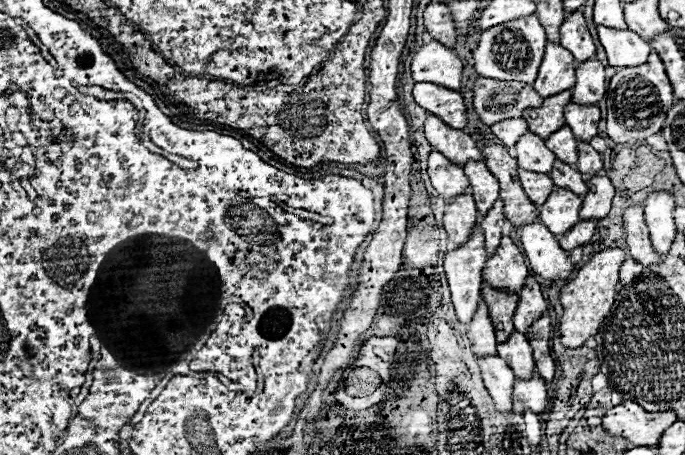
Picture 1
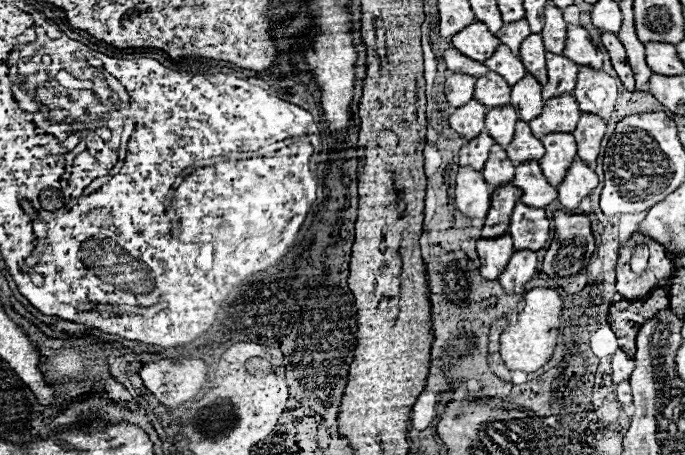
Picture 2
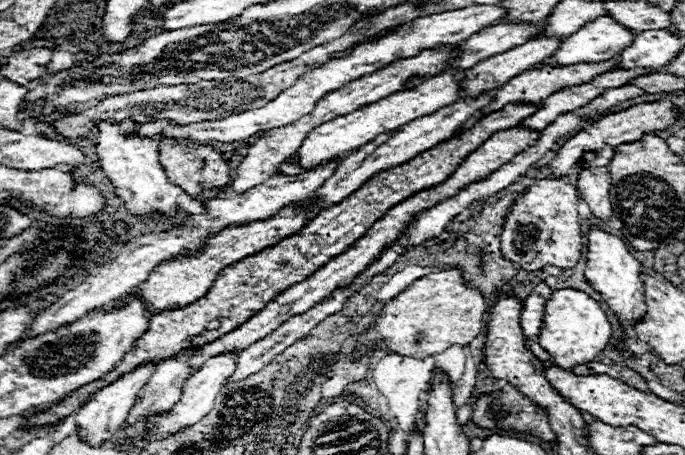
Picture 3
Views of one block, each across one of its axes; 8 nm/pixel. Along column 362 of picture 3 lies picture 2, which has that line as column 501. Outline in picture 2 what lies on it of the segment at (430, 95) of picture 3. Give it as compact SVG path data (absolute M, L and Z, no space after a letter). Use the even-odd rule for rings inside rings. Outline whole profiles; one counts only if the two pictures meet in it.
M512 106L492 108L486 114L486 130L500 146L508 146L512 142L514 124L516 124L516 110Z

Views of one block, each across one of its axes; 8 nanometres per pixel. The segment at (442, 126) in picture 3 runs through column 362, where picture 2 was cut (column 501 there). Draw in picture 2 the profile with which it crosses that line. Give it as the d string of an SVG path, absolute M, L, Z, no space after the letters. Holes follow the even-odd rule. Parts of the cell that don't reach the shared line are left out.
M498 144L492 146L492 152L484 164L484 170L482 170L486 182L496 188L500 184L508 184L512 182L512 176L514 176L514 164L508 160L504 148L500 148Z

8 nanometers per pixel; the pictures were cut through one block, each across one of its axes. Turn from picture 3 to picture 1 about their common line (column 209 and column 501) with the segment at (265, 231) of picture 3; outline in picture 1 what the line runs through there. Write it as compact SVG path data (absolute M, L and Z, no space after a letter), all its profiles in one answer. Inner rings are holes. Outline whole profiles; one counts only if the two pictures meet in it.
M504 236L500 240L496 254L490 256L484 266L484 282L508 294L518 294L520 288L524 288L526 278L528 278L528 268L524 256L520 254L512 238Z

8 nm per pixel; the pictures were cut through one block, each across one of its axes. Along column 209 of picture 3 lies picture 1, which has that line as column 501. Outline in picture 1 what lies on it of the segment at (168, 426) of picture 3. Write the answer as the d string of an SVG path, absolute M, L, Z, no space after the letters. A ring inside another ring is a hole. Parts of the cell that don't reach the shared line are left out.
M498 356L480 358L478 364L482 368L482 378L494 400L494 406L498 408L498 412L510 412L512 410L512 384L516 380L514 372Z

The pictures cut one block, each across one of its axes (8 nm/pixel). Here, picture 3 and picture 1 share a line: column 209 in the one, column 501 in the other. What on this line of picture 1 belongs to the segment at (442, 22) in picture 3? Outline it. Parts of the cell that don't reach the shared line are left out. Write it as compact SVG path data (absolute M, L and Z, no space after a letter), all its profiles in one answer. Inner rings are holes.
M512 118L512 120L502 120L500 124L492 126L492 132L504 142L504 146L514 146L516 140L528 132L528 124L524 118Z

